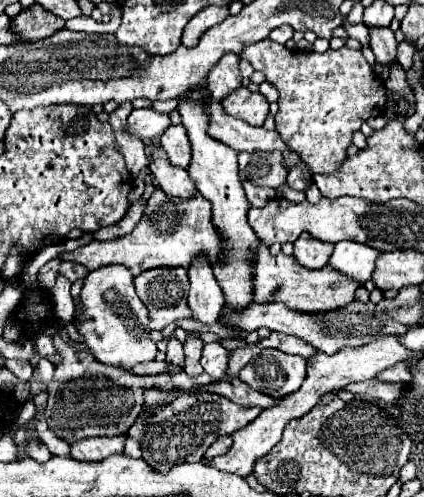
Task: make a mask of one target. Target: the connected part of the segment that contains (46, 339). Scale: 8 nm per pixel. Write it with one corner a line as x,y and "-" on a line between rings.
39,334
34,340
34,345
41,357
46,358
47,356
56,353
56,350
53,346
53,337

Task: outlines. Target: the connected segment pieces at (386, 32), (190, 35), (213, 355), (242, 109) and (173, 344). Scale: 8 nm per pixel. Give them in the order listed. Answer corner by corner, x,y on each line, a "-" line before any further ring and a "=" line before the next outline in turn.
369,28
369,46
379,64
391,64
397,54
397,40
391,28
=
209,6
207,10
201,10
197,16
193,16
193,20
189,20
181,44
183,46
195,46
199,44
199,38
215,24
223,22
229,16
229,8
227,6
=
205,344
203,356
201,356
201,366
203,370
213,378
219,380
227,372
227,362
229,362
229,350
225,350
221,344
=
243,86
229,94
221,104
229,116
241,118
251,126
263,126
269,114
269,102
265,100
265,96
261,92
251,92
=
173,336
169,340
169,348
167,348
167,360
173,362
173,364
179,364
183,366
185,364
185,356
183,356
183,344

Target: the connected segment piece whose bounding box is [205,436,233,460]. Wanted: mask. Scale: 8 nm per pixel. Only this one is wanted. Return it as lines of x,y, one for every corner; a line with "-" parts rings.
221,436
219,440
215,440
215,442
209,446
209,450
205,452
205,460
213,460
215,456
227,454
227,450
231,448
231,444
233,444
231,436

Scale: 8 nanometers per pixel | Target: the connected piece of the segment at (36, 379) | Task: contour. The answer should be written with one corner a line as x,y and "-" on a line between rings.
41,358
39,366
37,366
35,374
33,374
33,386
31,386
31,398
35,396
35,392
37,392
39,384
41,384
41,380
43,380
43,384
49,384
49,380
51,380
51,376
53,376
53,370
55,370
55,366
53,366
51,362
47,362
45,358

